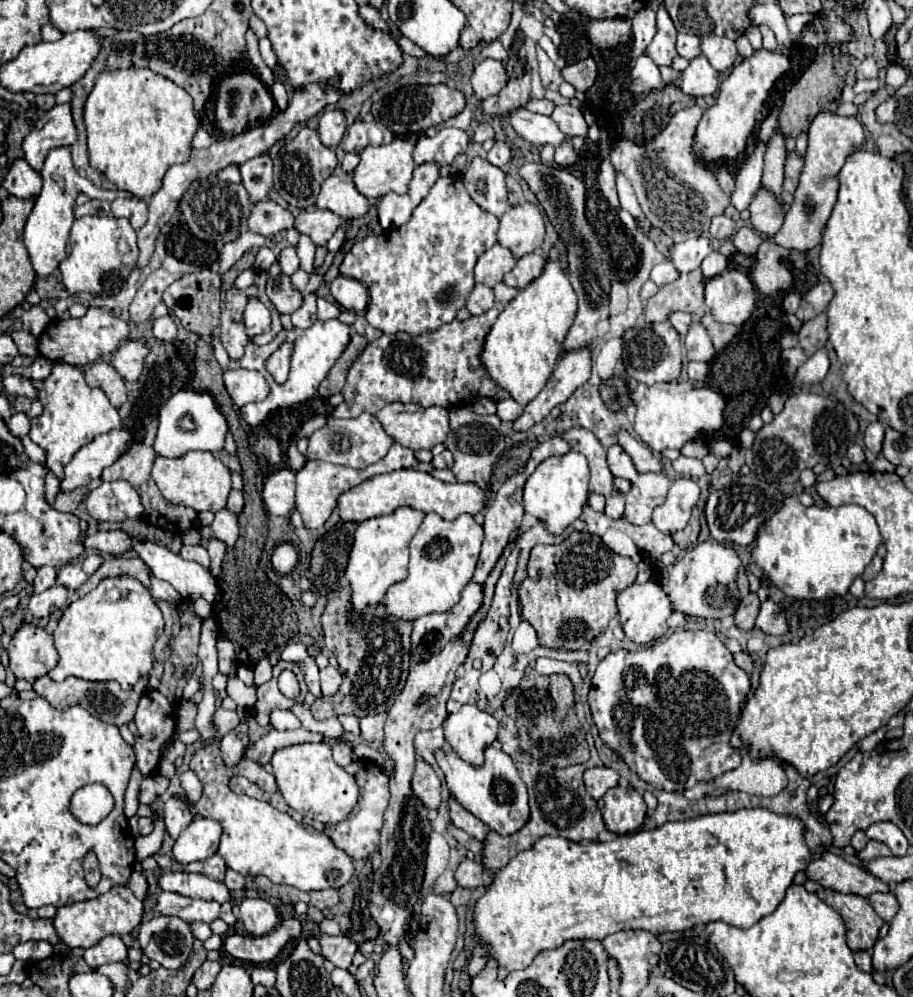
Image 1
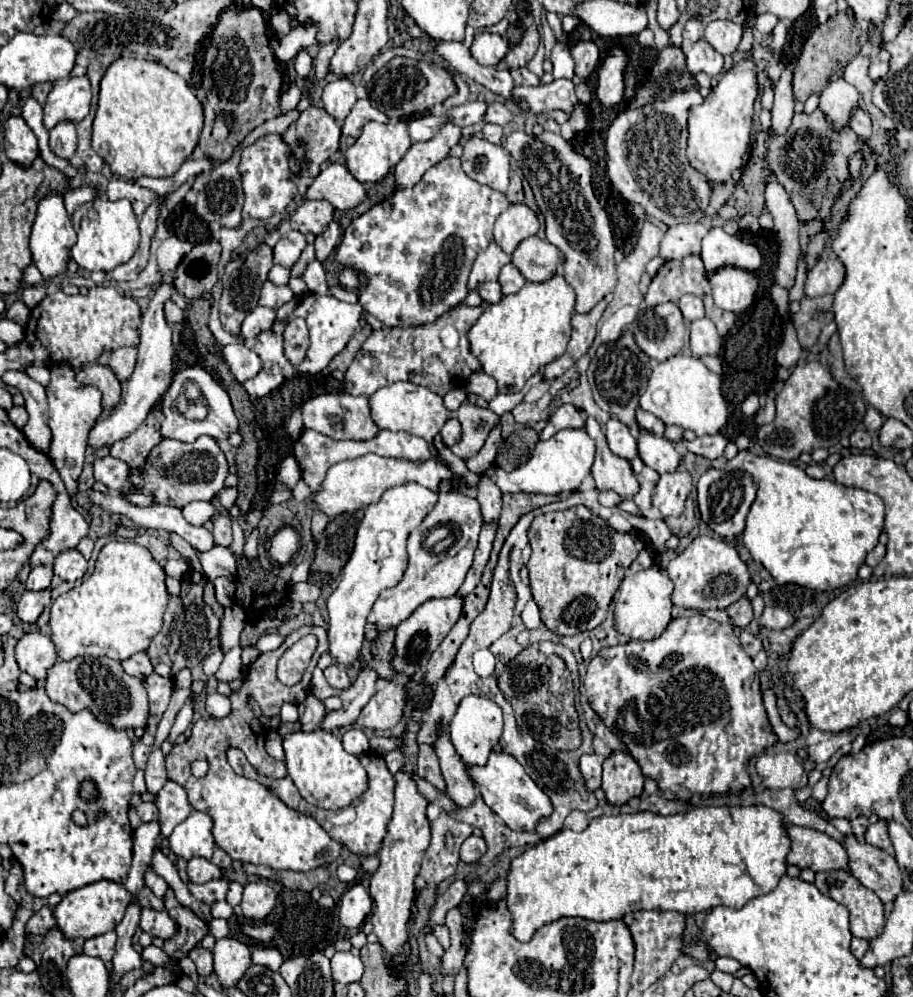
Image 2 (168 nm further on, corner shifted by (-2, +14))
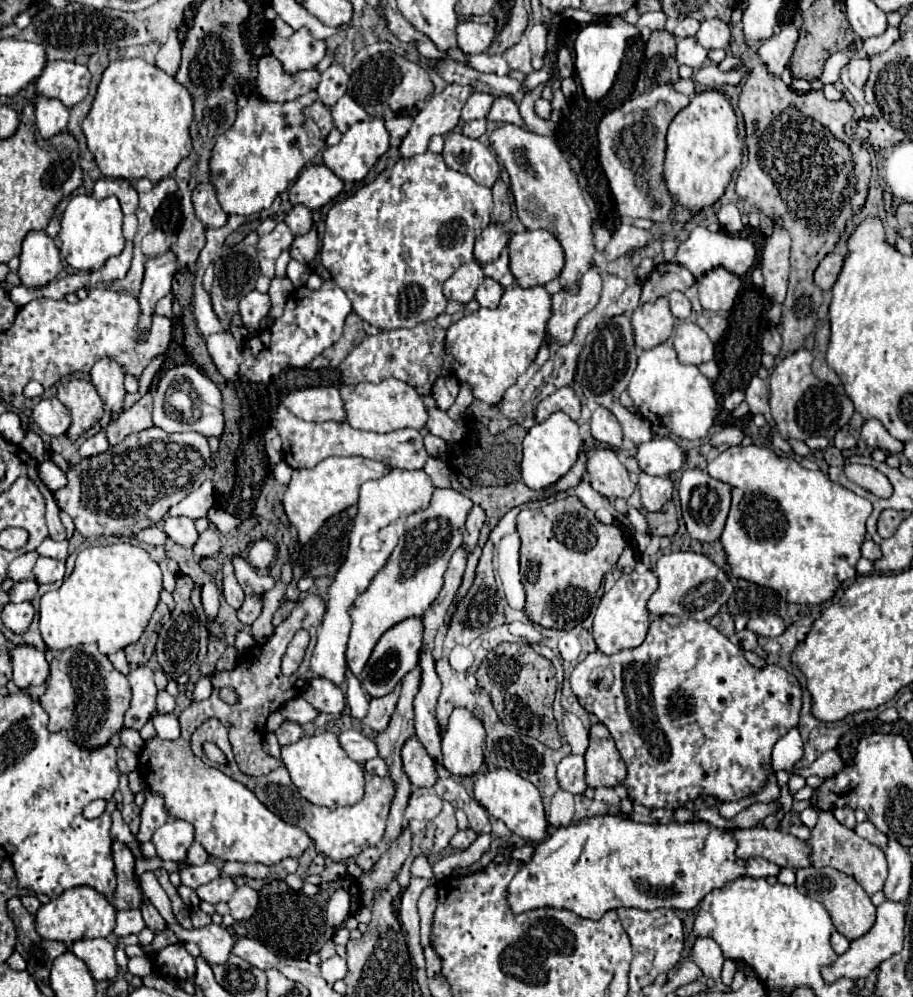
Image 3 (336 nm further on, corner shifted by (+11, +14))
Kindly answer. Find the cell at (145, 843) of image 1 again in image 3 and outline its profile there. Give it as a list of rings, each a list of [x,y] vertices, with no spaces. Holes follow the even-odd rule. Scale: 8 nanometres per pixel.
[[[146,956],[131,958],[128,961],[128,972],[133,976],[143,978],[152,973],[152,971],[153,964]]]

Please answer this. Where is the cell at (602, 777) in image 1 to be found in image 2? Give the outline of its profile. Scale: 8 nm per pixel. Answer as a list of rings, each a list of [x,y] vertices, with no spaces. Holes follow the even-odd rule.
[[[584,754],[580,758],[580,772],[582,772],[586,786],[590,790],[600,788],[600,784],[602,784],[602,764],[604,764],[604,760],[606,758],[600,756],[600,754]]]

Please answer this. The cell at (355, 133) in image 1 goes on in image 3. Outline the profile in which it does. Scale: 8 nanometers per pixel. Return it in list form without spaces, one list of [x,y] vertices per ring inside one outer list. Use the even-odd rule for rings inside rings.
[[[343,96],[333,108],[333,120],[335,120],[335,126],[341,130],[341,132],[347,132],[349,126],[353,126],[355,122],[361,122],[361,120],[369,120],[369,114],[351,98],[351,96]]]

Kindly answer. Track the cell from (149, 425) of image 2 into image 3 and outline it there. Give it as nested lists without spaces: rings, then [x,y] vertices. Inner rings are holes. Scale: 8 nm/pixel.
[[[147,392],[131,408],[127,408],[117,420],[109,422],[109,426],[105,428],[109,444],[111,446],[119,444],[125,436],[129,436],[133,432],[141,432],[145,428],[151,428],[153,426],[151,410],[153,410],[153,398],[151,398],[151,392]]]

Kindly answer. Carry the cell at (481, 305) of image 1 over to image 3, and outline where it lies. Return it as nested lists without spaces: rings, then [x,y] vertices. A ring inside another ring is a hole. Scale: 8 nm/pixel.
[[[485,278],[477,288],[475,300],[483,308],[497,308],[499,302],[501,302],[501,296],[503,296],[503,286],[493,278]]]

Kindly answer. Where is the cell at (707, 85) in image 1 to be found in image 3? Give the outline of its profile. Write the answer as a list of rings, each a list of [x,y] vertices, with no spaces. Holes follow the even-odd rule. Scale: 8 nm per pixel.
[[[695,38],[677,40],[677,62],[687,64],[691,68],[701,68],[707,60],[707,50]]]

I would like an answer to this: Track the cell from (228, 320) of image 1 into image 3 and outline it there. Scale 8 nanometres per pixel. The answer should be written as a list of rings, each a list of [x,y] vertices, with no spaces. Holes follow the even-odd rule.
[[[251,232],[249,236],[243,238],[243,242],[225,248],[221,258],[215,262],[215,280],[213,280],[213,288],[211,288],[211,302],[213,302],[213,310],[217,312],[219,320],[223,324],[229,324],[231,318],[237,314],[237,304],[241,300],[241,296],[249,294],[251,290],[255,290],[255,282],[261,274],[259,270],[259,260],[257,260],[257,232]]]

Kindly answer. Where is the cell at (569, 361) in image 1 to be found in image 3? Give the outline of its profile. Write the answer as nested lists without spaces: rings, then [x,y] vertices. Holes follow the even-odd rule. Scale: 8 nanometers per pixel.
[[[593,264],[579,280],[577,292],[567,292],[565,288],[553,294],[553,316],[549,318],[547,332],[549,342],[567,344],[573,338],[575,326],[581,316],[591,312],[599,302],[601,294],[601,276],[599,268]]]

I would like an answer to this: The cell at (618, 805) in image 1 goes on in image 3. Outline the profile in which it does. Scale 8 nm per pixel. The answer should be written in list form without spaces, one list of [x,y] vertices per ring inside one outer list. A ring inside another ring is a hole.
[[[593,724],[589,730],[589,748],[585,752],[585,782],[591,788],[617,786],[625,780],[625,762],[605,724]]]

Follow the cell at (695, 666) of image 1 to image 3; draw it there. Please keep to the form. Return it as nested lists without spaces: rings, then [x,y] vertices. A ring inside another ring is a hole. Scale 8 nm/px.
[[[659,616],[651,622],[647,638],[641,646],[637,648],[629,648],[629,650],[621,650],[617,654],[605,656],[603,652],[591,652],[583,662],[579,662],[571,674],[571,688],[575,692],[575,696],[579,698],[579,704],[595,714],[595,718],[599,722],[603,722],[615,744],[617,750],[621,752],[621,758],[627,764],[627,778],[621,782],[627,788],[629,798],[635,804],[643,804],[647,808],[667,808],[667,810],[675,810],[679,806],[685,806],[687,802],[697,800],[699,796],[715,796],[721,802],[733,802],[733,800],[741,800],[741,798],[749,798],[751,794],[761,792],[767,786],[767,766],[771,764],[771,750],[775,746],[775,742],[785,736],[791,728],[795,728],[799,724],[799,712],[801,712],[801,684],[799,680],[787,672],[785,668],[777,666],[777,664],[767,664],[765,668],[755,668],[751,666],[743,652],[739,650],[737,644],[733,644],[727,636],[723,636],[717,628],[713,628],[709,622],[697,622],[691,618],[679,618],[679,616]]]

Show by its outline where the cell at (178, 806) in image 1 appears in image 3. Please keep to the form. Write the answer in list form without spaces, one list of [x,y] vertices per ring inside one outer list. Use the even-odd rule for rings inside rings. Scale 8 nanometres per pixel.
[[[147,790],[147,800],[145,800],[145,806],[141,810],[141,826],[139,826],[139,832],[137,832],[137,840],[143,844],[143,842],[149,842],[153,832],[163,826],[167,822],[167,810],[163,806],[163,800],[161,796],[153,796],[153,792]]]

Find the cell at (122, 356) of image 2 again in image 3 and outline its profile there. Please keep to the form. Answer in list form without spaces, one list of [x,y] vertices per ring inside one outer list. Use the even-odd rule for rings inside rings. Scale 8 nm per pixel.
[[[101,358],[93,368],[91,368],[91,382],[97,388],[103,408],[107,412],[119,412],[123,408],[123,398],[125,398],[125,388],[123,388],[123,372],[121,366],[115,360]]]

